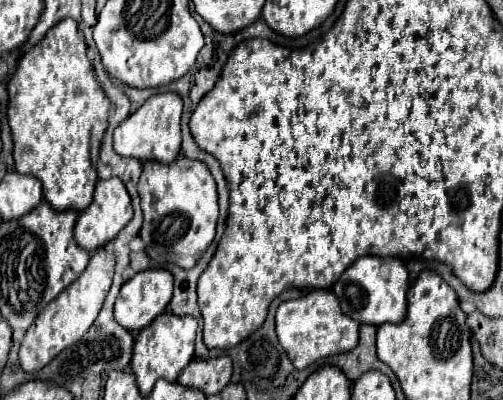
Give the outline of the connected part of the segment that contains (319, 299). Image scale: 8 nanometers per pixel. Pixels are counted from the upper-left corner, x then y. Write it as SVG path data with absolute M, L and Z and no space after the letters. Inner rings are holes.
M312 290L302 298L286 300L276 312L278 340L298 370L314 364L320 358L350 352L350 348L358 344L358 328L360 324L356 320L342 314L338 298L330 290Z

